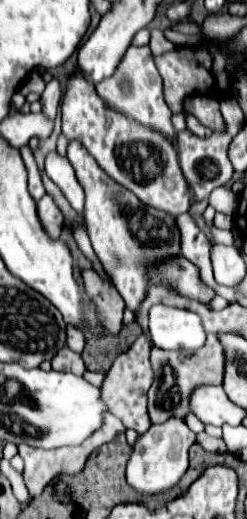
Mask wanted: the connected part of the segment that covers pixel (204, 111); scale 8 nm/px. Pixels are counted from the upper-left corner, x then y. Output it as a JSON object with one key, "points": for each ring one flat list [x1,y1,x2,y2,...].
{"points":[[192,95,184,103,184,111,190,111,204,127,208,127,212,131,226,129,222,113,220,113,220,103,212,97,204,95,204,99,202,99,202,95]]}

